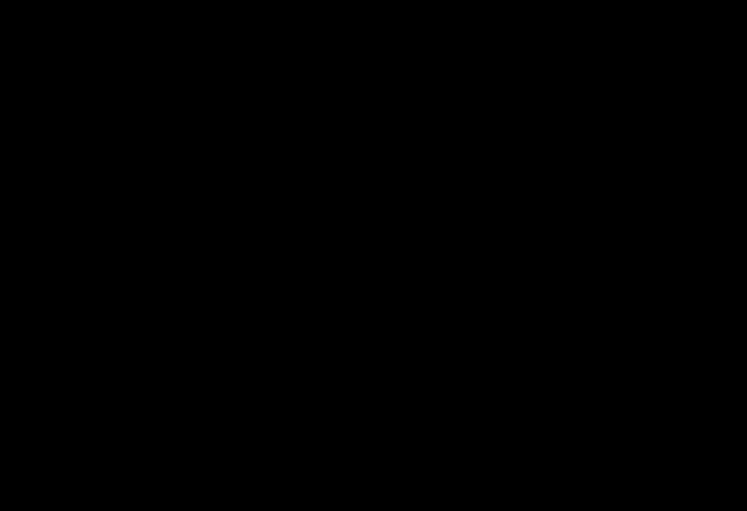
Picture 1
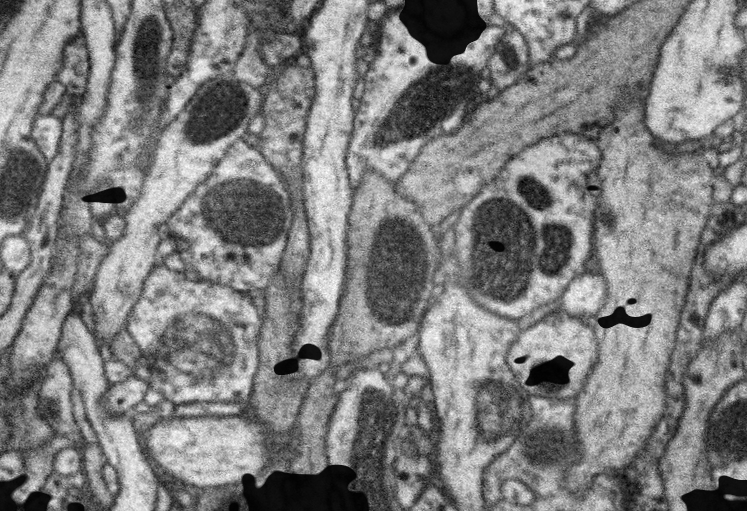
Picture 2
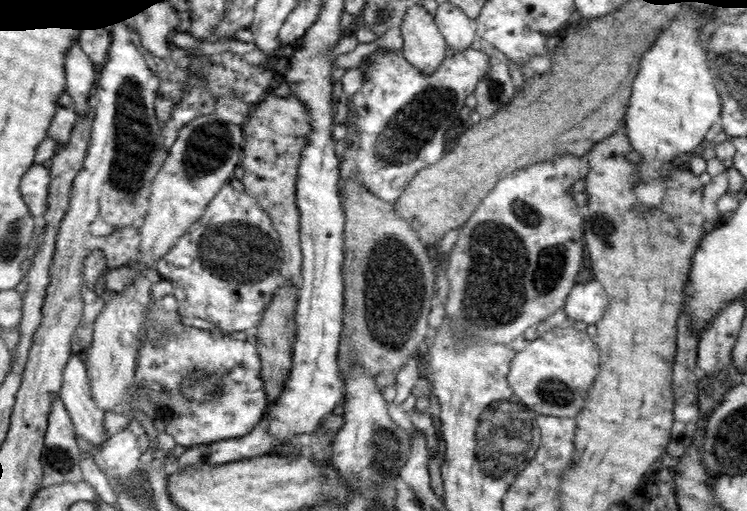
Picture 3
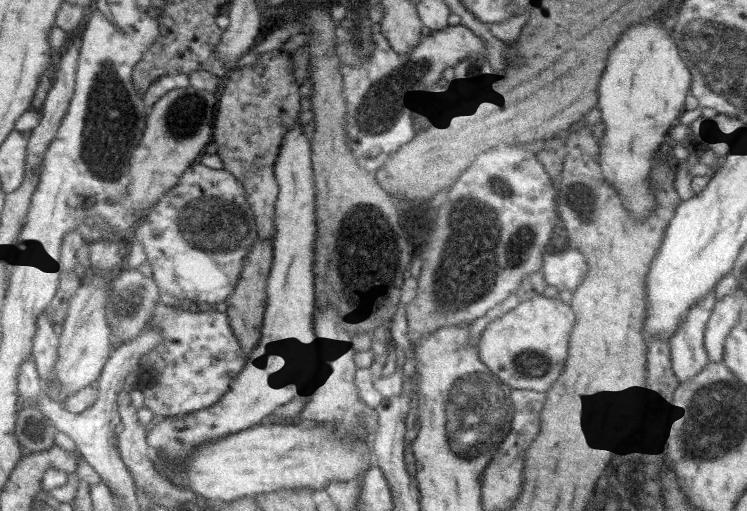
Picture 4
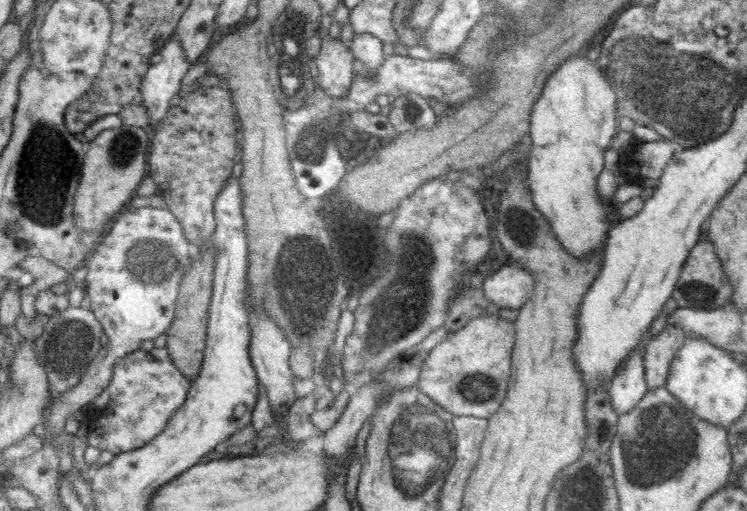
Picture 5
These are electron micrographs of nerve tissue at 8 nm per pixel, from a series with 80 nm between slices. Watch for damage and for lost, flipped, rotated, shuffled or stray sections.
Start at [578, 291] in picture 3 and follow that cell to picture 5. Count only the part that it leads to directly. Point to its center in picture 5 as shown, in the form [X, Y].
[510, 288]

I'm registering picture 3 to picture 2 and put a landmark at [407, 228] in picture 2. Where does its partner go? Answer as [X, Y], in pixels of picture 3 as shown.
[402, 256]

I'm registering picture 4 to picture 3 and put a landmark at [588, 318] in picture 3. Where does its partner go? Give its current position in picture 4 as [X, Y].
[564, 291]

